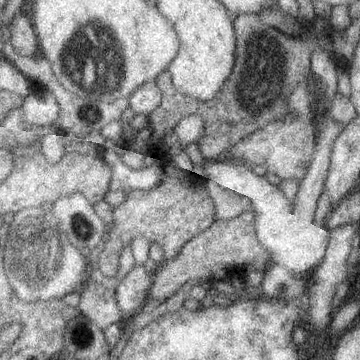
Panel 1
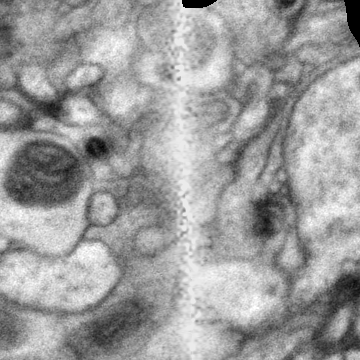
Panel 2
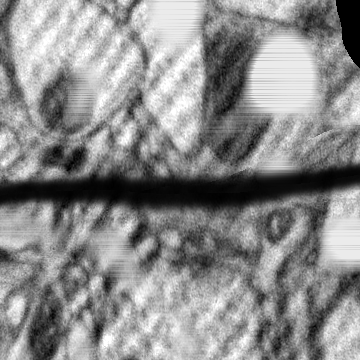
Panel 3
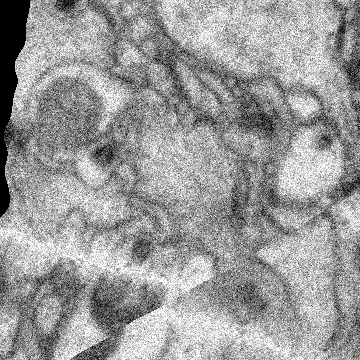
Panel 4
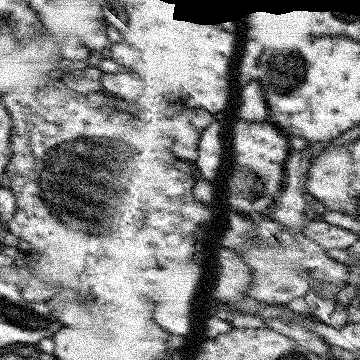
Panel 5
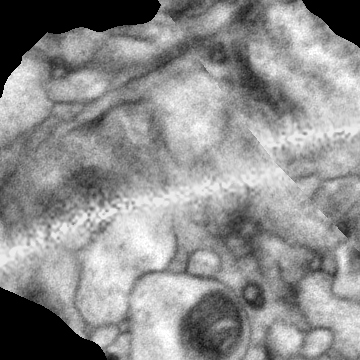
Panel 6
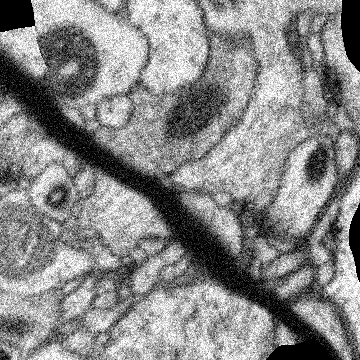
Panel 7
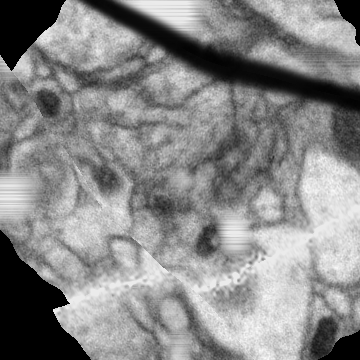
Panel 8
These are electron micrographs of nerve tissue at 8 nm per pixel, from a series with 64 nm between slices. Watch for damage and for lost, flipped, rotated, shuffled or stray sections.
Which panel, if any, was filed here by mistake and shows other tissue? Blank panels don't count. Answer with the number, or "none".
5

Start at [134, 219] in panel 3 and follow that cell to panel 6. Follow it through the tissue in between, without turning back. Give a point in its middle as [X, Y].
[341, 158]

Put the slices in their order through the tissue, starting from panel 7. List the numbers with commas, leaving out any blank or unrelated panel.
7, 4, 2, 1, 6, 8, 3

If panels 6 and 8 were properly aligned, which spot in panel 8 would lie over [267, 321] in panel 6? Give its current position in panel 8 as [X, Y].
[194, 265]

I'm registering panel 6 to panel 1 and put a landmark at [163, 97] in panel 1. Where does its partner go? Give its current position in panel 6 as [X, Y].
[192, 253]

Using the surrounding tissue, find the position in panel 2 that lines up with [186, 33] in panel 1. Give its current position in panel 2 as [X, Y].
[54, 270]

